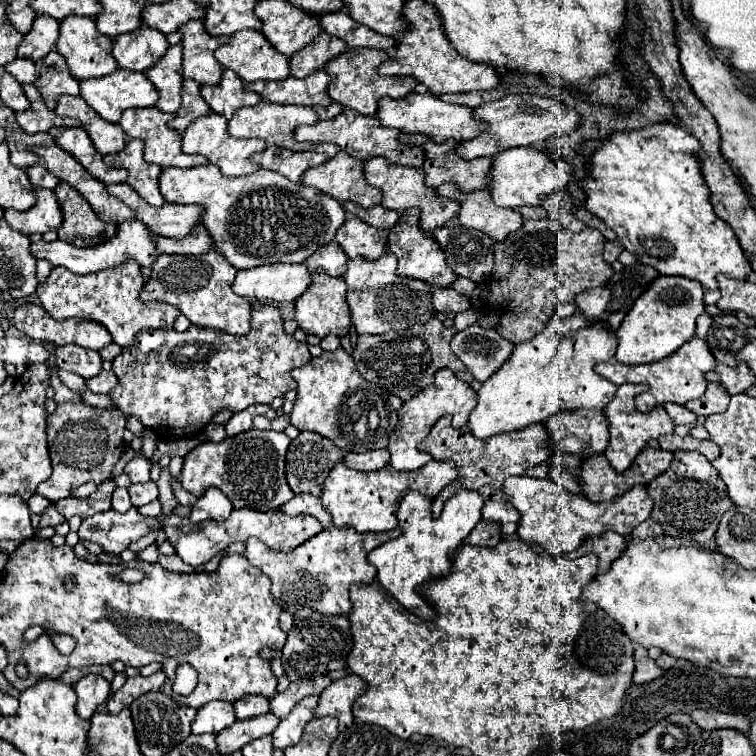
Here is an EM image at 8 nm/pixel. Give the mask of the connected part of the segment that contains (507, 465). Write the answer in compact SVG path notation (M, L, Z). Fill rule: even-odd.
M443 416L441 420L437 420L437 424L427 434L427 438L419 444L419 448L423 452L431 454L439 462L445 462L445 460L455 462L455 466L459 470L457 488L479 492L485 500L483 520L485 522L497 522L501 526L501 536L509 538L517 530L519 512L505 500L505 496L501 492L503 480L507 476L521 476L529 468L533 468L541 462L547 462L549 452L545 450L545 440L547 440L547 432L545 432L543 424L531 424L531 426L521 428L521 430L503 432L503 434L497 434L493 438L483 438L481 440L481 438L471 436L463 428L453 430L449 416Z

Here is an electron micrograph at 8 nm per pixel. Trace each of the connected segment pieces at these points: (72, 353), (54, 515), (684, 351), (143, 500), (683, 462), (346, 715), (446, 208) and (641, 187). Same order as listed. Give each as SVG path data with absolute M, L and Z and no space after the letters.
M67 344L57 348L57 366L89 380L101 372L101 356L95 350L77 348L77 344Z
M51 504L43 514L41 514L41 522L39 522L39 528L47 528L47 526L59 526L61 522L65 522L65 518L57 512L57 508Z
M691 338L687 344L683 344L677 352L673 352L671 356L657 360L653 364L645 364L645 366L627 366L621 364L617 360L609 360L609 362L601 362L597 364L595 372L603 378L607 378L609 382L621 386L625 382L645 382L649 386L649 390L641 392L635 400L637 400L637 408L641 412L649 412L655 406L663 406L665 402L675 402L675 404L685 404L691 398L699 398L705 394L707 388L707 380L705 380L705 372L707 368L715 366L715 358L709 350L709 346L705 344L705 340L699 338Z
M145 482L145 484L131 484L129 486L129 494L131 494L131 502L133 506L143 506L143 504L149 504L153 502L159 492L157 492L157 484L155 482Z
M677 450L671 468L647 484L647 492L653 498L651 518L661 524L667 536L689 540L705 550L715 550L715 530L725 514L733 508L733 500L727 494L725 482L719 478L717 470L701 452Z
M349 674L341 680L335 680L323 694L319 700L319 706L315 708L315 716L335 716L339 720L339 730L345 730L353 724L353 712L351 706L355 704L355 700L367 690L365 682L355 676Z
M381 156L367 160L367 164L365 164L365 178L367 178L367 182L371 186L381 188L381 192L383 192L381 206L385 206L389 210L397 210L397 212L403 212L403 210L415 208L415 206L421 208L421 222L419 222L419 226L421 226L423 232L431 232L431 230L443 226L447 220L457 216L459 206L461 206L455 200L439 196L435 188L425 186L425 174L421 172L421 168L389 164L389 160L381 160Z
M653 124L635 132L619 132L591 152L591 176L579 186L587 192L585 208L599 216L617 234L617 242L639 262L657 268L659 274L685 276L701 282L707 290L719 290L717 274L745 280L751 268L735 232L713 212L709 186L701 176L701 160L697 160L697 148L701 148L697 138L685 134L685 128L675 124Z

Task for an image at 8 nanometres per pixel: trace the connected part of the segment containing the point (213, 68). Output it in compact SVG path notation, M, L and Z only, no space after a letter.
M203 20L185 22L179 32L183 34L183 78L191 78L197 84L219 84L223 66L215 60L213 52L229 42L229 36L209 36Z

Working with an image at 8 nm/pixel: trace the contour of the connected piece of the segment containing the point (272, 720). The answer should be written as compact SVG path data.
M271 712L253 716L253 720L235 720L225 732L217 734L217 746L221 754L233 754L255 738L271 734L279 724L279 718Z

